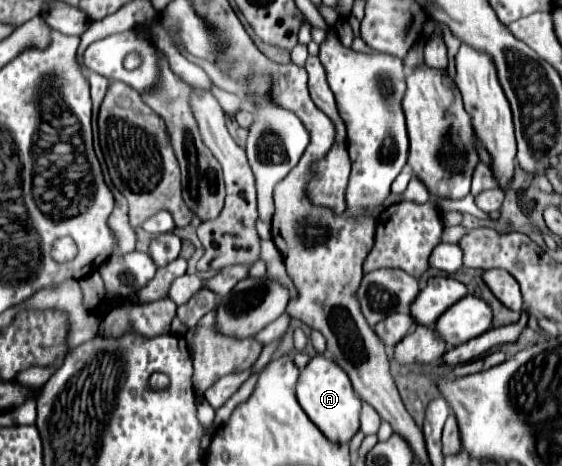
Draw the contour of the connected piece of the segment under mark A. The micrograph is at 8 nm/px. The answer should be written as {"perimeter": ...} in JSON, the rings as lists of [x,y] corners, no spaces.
{"perimeter":[[[325,356],[311,358],[311,362],[301,372],[297,382],[297,400],[303,412],[313,420],[313,424],[325,434],[329,442],[347,444],[359,430],[361,398],[355,394],[349,376],[333,360]]]}

